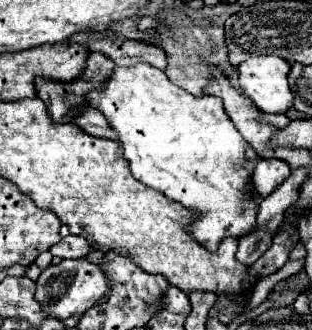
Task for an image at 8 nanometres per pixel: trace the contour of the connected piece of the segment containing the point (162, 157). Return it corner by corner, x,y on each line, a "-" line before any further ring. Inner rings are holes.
137,63
133,67
115,67
99,87
87,93
85,101
89,107
99,109
105,115
107,123
117,133
123,157
131,163
131,173
139,181
161,191
167,199
201,213
197,223
191,227
191,235
209,251
215,251
223,237
243,237
255,227
257,203
245,201
245,187
251,177
253,163
245,159
245,139
225,113
219,97
193,97
171,83
165,71
153,65

